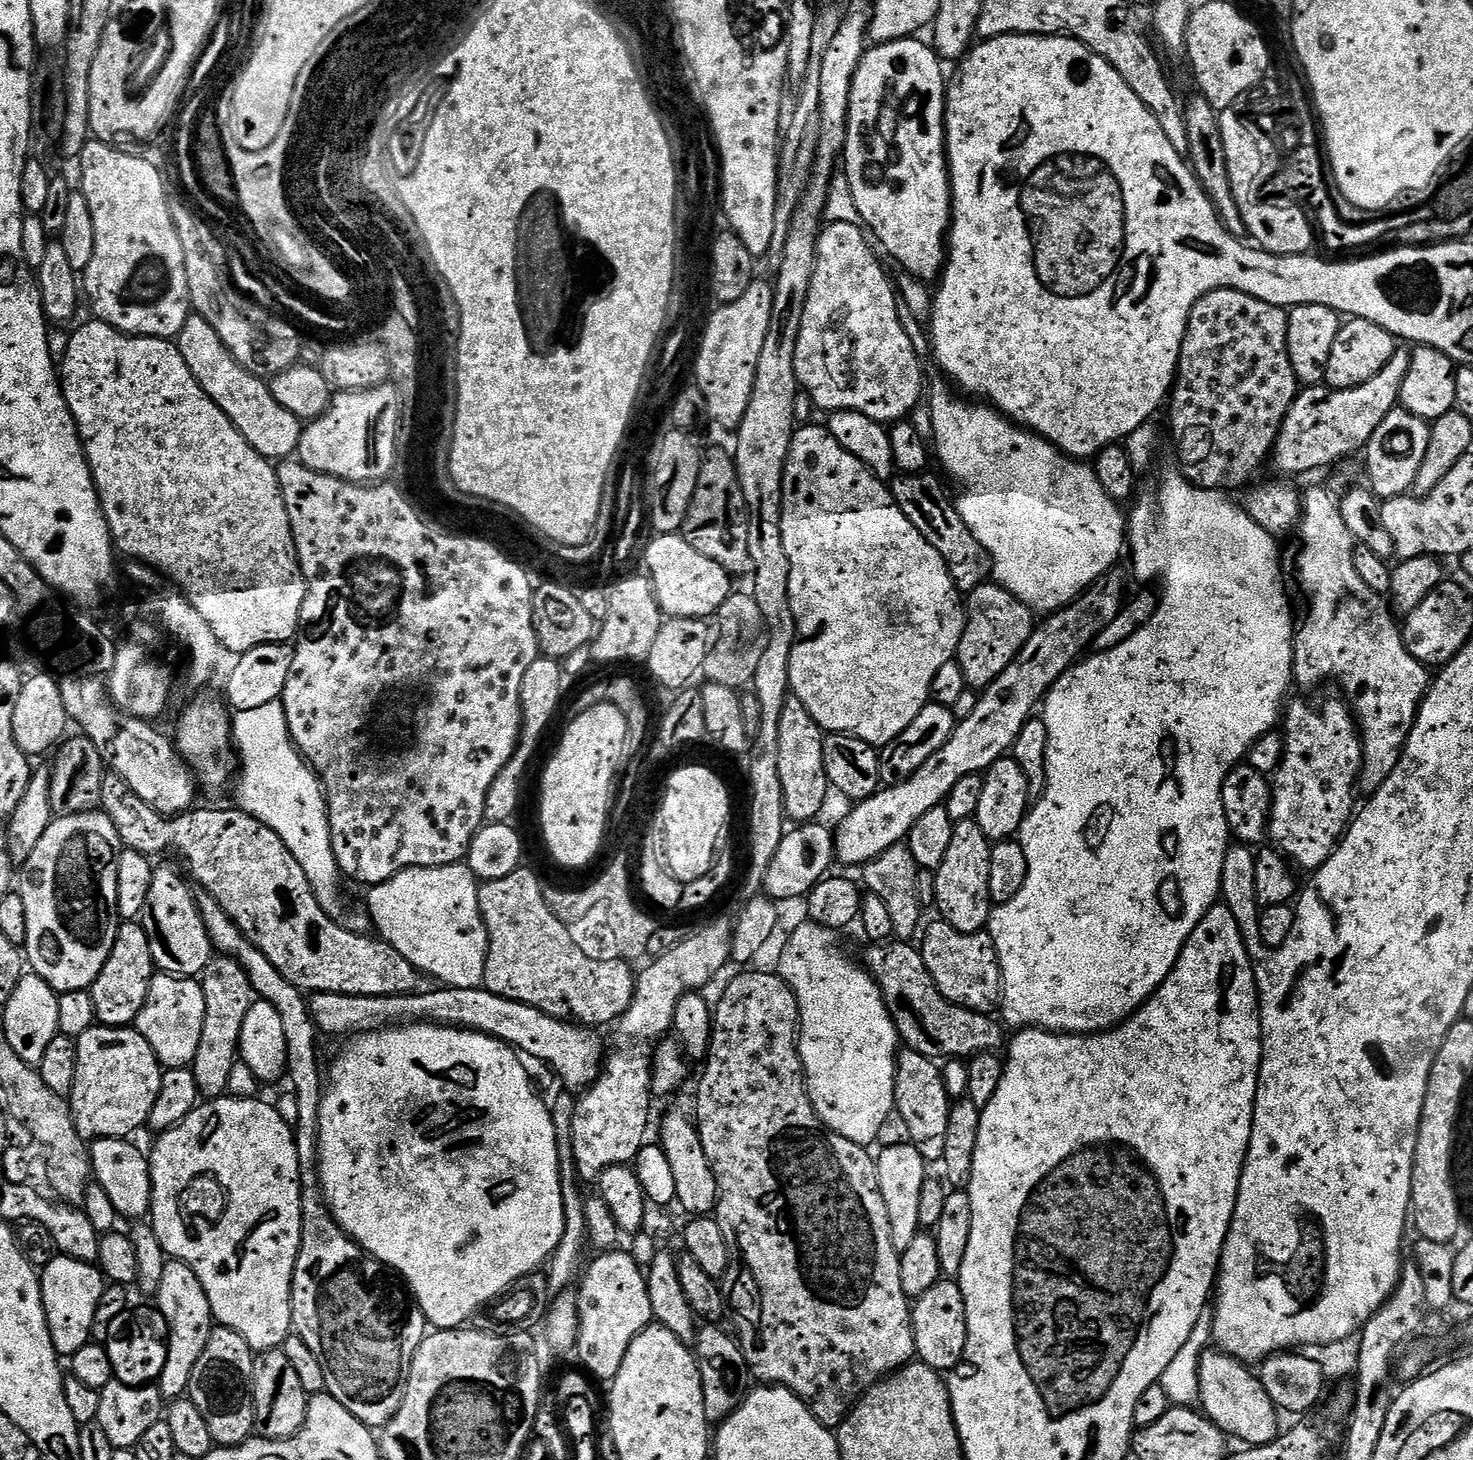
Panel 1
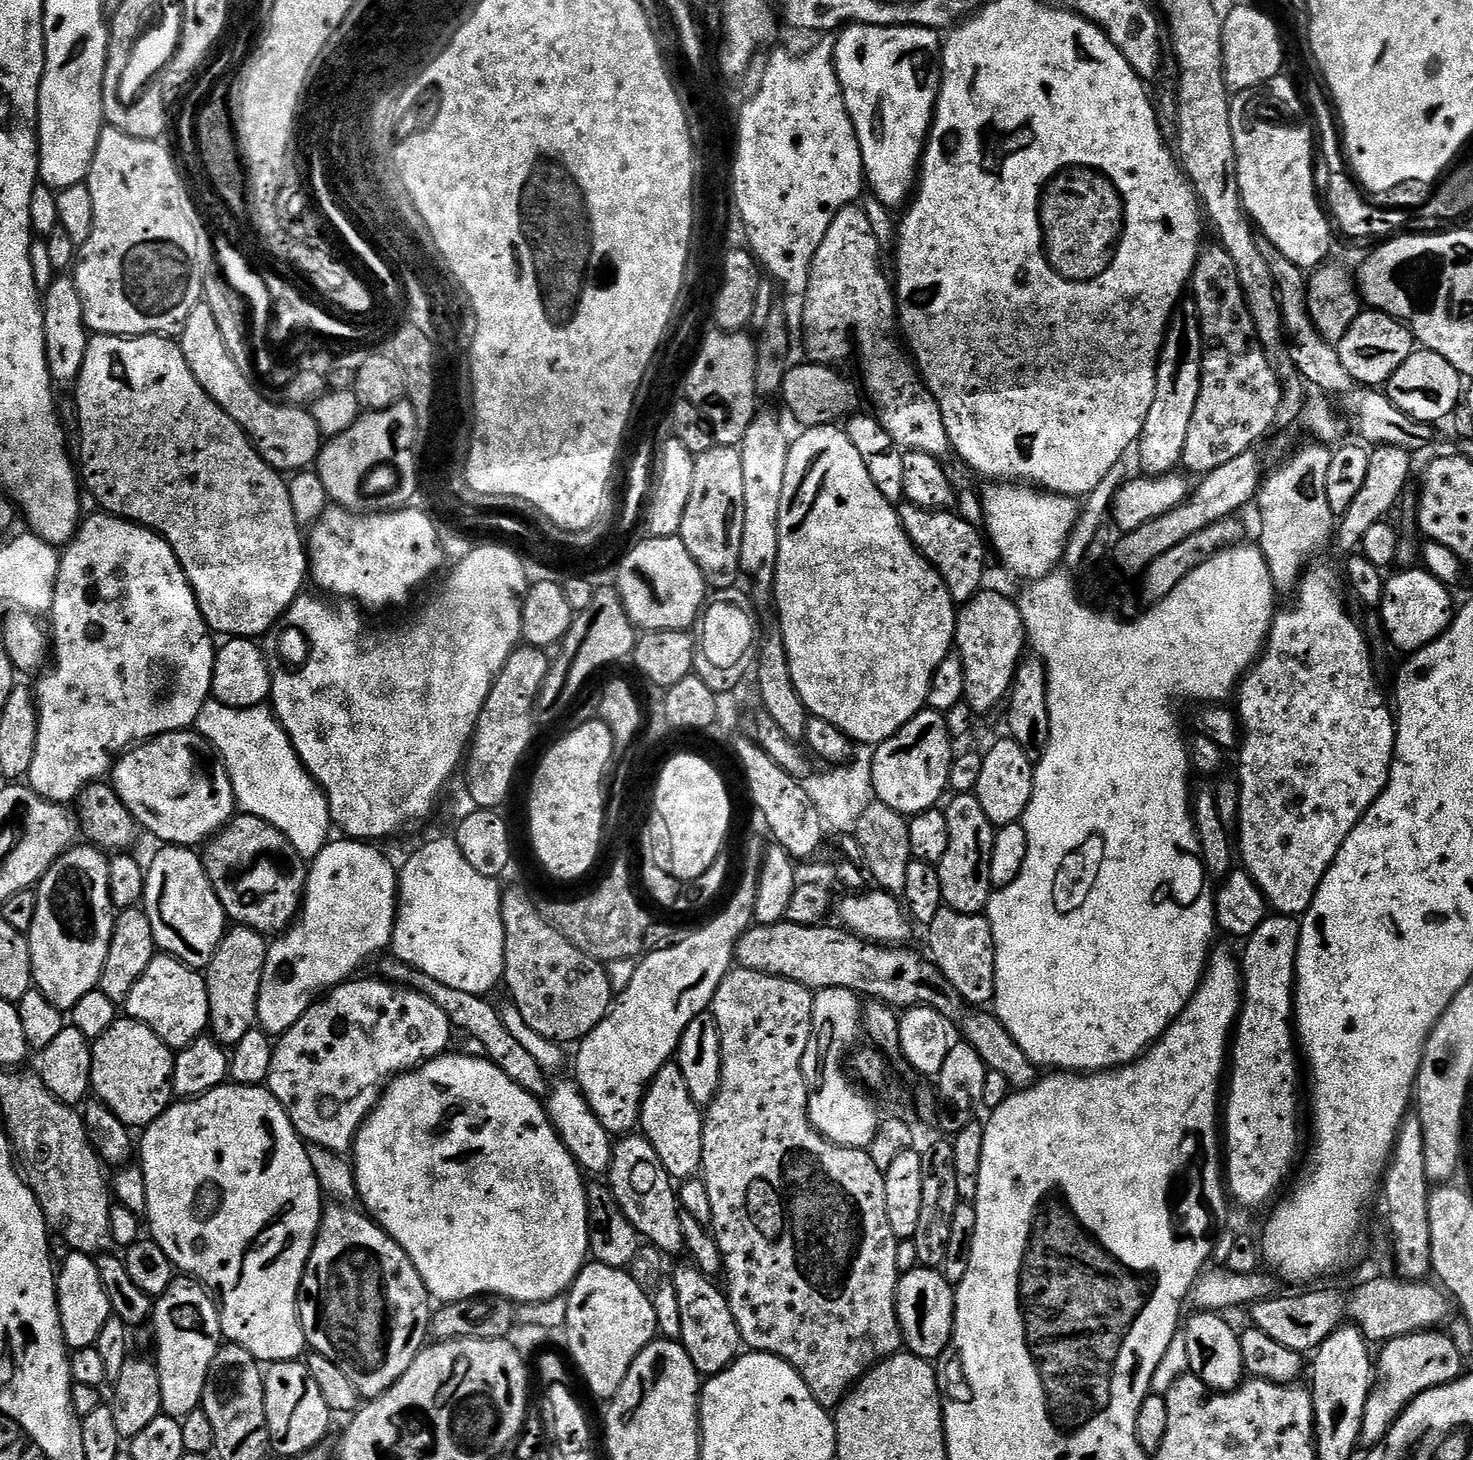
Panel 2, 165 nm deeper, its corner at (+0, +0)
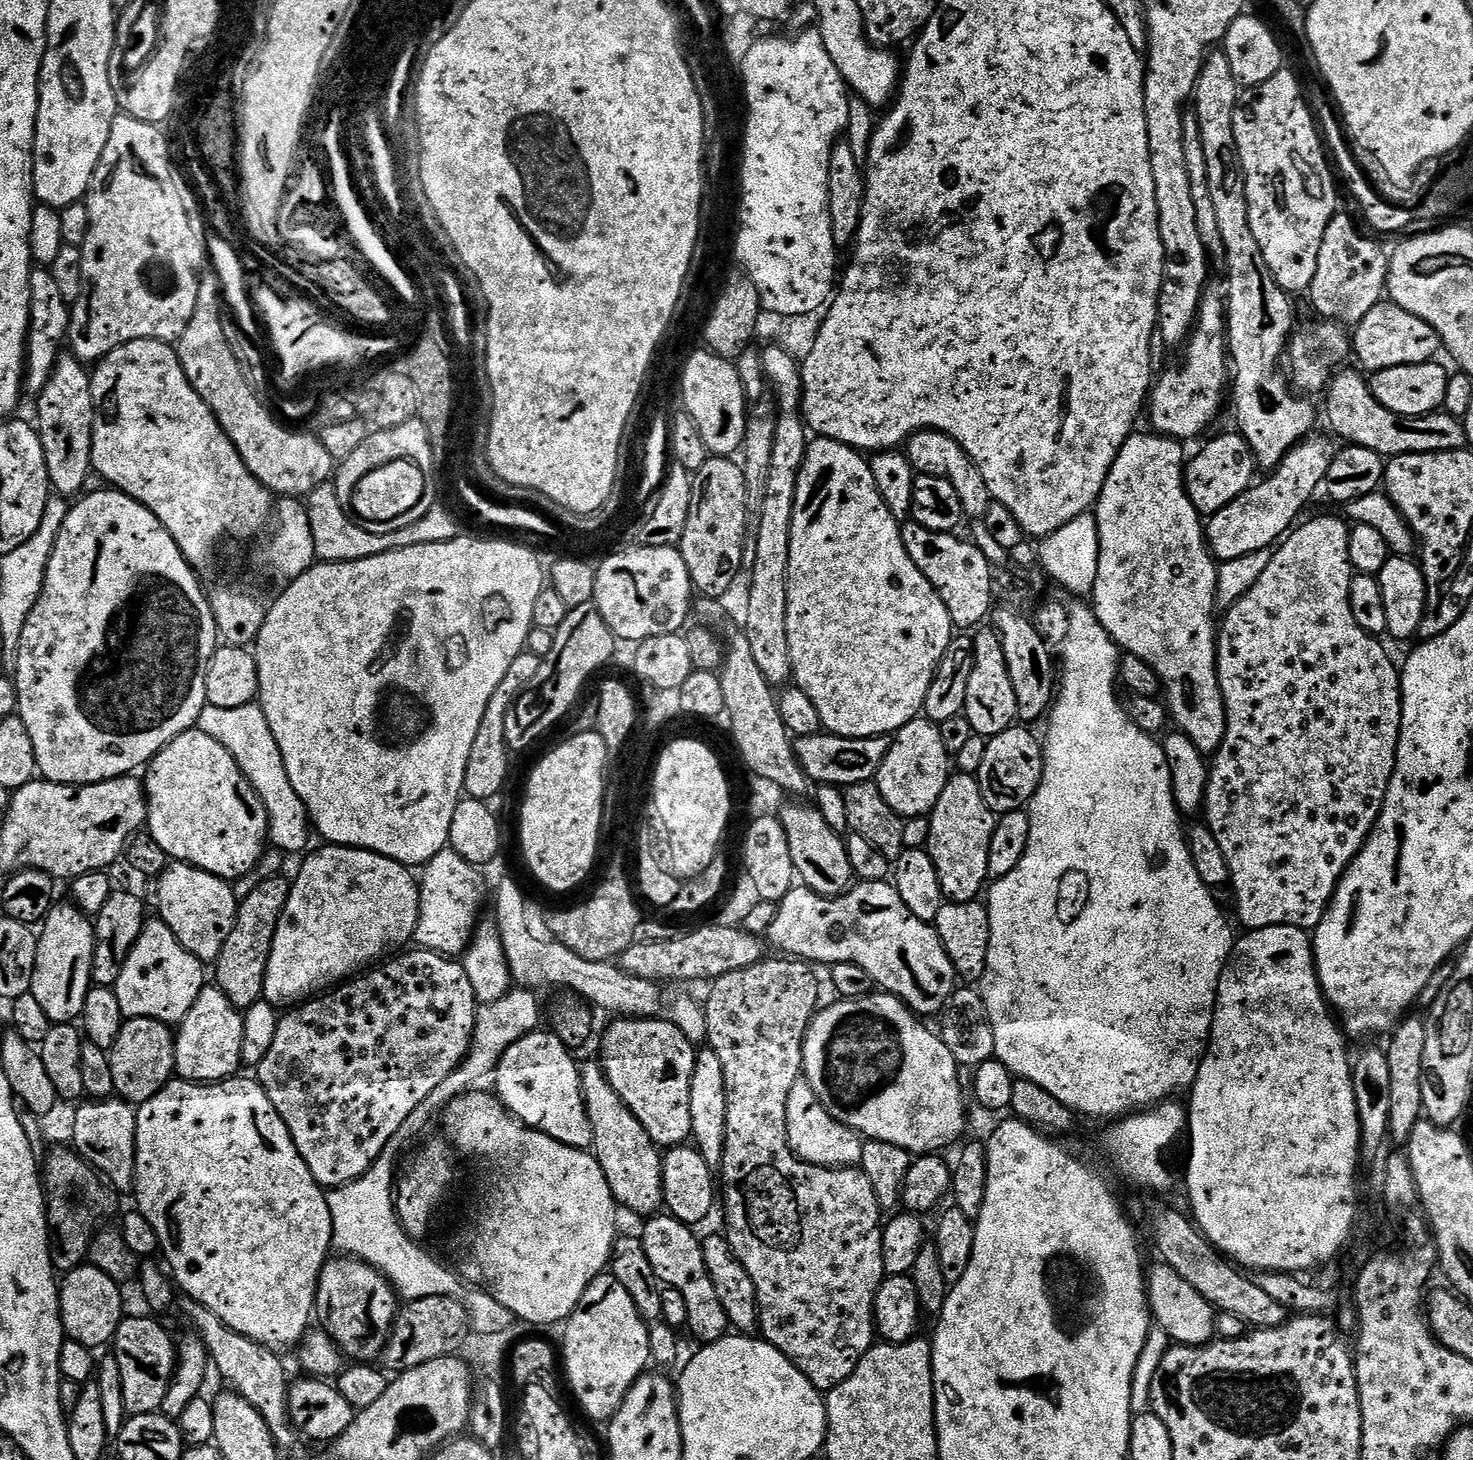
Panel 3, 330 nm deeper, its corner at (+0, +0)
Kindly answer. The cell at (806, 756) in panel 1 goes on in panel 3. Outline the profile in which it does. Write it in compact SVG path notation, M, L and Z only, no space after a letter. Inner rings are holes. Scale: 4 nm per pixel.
M768 346L763 349L764 375L770 385L770 392L779 404L779 415L774 430L774 452L771 455L770 476L767 479L766 498L763 501L762 522L755 527L758 530L758 554L755 555L754 566L750 571L750 606L748 607L747 623L744 633L750 638L750 650L754 653L754 662L762 674L766 674L769 684L784 686L789 683L792 675L790 662L790 638L786 630L786 614L788 613L788 567L790 566L790 526L794 514L794 498L798 486L798 474L808 453L810 443L806 431L802 405L804 403L804 377L801 365L786 349L779 346Z

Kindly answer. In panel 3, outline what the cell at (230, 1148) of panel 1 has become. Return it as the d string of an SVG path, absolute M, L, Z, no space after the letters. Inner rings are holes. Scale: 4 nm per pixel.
M173 1078L162 1091L154 1094L154 1098L150 1098L150 1102L136 1108L135 1207L144 1215L146 1222L154 1226L160 1252L168 1259L167 1267L175 1283L181 1289L185 1288L188 1298L197 1300L207 1310L213 1311L230 1330L258 1342L264 1348L295 1349L309 1331L308 1319L313 1319L316 1306L316 1287L333 1251L330 1206L325 1189L312 1177L306 1162L302 1162L302 1154L298 1154L290 1138L290 1130L286 1130L286 1122L282 1122L278 1110L274 1110L274 1102L270 1102L264 1087L255 1079L240 1079L229 1078L214 1084L193 1084L190 1080Z

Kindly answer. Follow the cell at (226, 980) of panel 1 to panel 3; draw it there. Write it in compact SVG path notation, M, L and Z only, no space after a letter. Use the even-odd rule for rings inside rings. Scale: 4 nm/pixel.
M272 876L269 880L254 885L249 890L248 897L239 901L234 930L230 930L230 938L226 938L218 958L214 961L215 987L219 988L233 1008L243 1010L254 1006L264 995L266 966L270 962L270 950L274 934L278 930L278 922L282 918L282 910L288 901L289 887L287 879L284 881L280 876Z

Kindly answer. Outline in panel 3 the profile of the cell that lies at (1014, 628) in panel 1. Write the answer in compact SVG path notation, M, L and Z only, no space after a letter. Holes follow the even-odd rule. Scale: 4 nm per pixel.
M992 630L979 632L974 636L974 670L970 670L962 715L970 722L975 735L991 738L1017 723L1018 698L1014 698L1014 686L1010 682L1010 670L1006 666L1006 654L1002 654L999 636Z

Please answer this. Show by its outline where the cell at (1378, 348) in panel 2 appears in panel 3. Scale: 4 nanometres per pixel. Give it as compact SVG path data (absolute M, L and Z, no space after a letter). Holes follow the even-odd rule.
M1391 302L1376 304L1374 310L1370 310L1370 314L1366 314L1366 318L1362 318L1362 322L1355 325L1350 339L1354 360L1356 356L1357 362L1361 364L1359 367L1361 369L1368 368L1369 373L1381 372L1394 366L1426 364L1435 361L1439 357L1436 355L1442 352L1440 335L1434 330L1434 326L1430 326L1430 322L1422 322L1422 318L1418 318L1418 314L1410 314L1410 310L1402 310L1402 306Z

